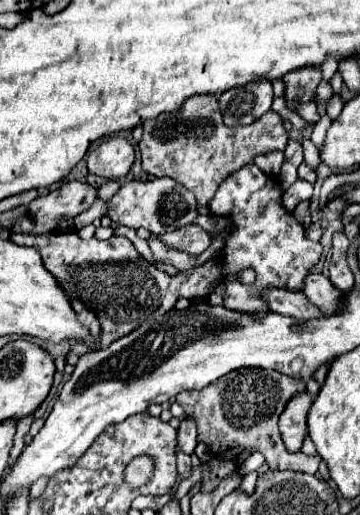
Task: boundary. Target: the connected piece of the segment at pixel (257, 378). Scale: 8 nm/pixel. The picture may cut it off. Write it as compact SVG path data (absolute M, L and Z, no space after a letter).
M234 370L232 374L224 374L224 378L218 378L204 390L178 394L176 402L184 408L186 416L192 416L196 420L198 440L206 442L214 456L236 458L242 454L242 450L252 448L266 456L270 470L316 474L322 458L318 454L290 454L278 430L278 418L284 412L288 400L304 390L306 382L300 382L300 378L288 378L276 370Z

